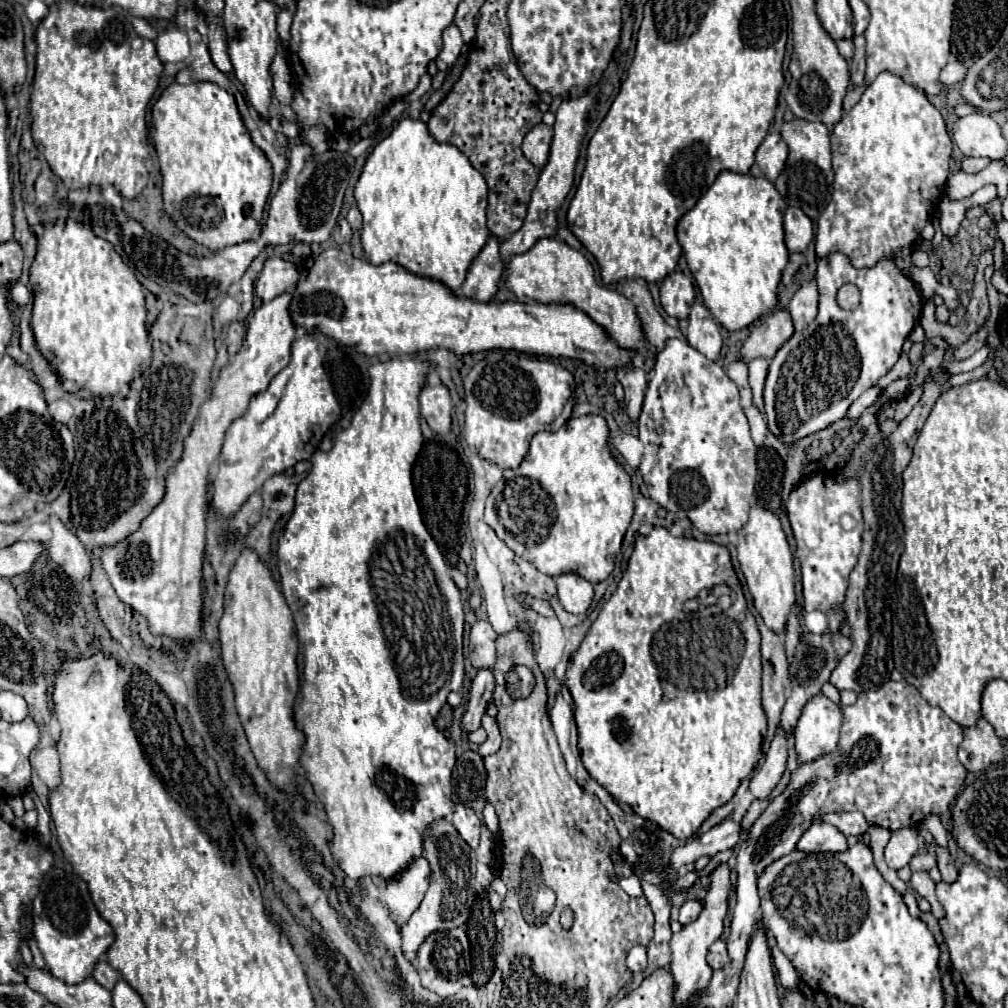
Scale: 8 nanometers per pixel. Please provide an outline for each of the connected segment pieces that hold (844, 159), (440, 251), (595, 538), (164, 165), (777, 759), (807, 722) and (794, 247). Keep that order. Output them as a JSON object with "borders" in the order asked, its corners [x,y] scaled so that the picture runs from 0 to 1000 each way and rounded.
{"borders":[[[[874,71],[854,93],[852,101],[844,107],[844,111],[836,113],[836,117],[828,123],[826,131],[824,131],[824,147],[826,147],[826,169],[828,169],[828,181],[826,181],[826,196],[820,202],[820,206],[814,210],[813,220],[811,220],[811,234],[809,234],[809,250],[813,256],[818,256],[824,250],[836,250],[844,256],[846,264],[850,266],[858,266],[858,264],[866,264],[870,258],[874,256],[884,256],[884,250],[894,246],[894,244],[906,244],[908,238],[912,236],[912,228],[920,222],[924,210],[928,208],[932,194],[936,194],[938,190],[938,181],[941,175],[941,159],[943,159],[943,135],[939,131],[938,119],[934,115],[934,111],[920,99],[918,91],[910,89],[904,83],[898,83],[896,77],[888,75],[886,71]]],[[[398,117],[388,131],[374,141],[364,155],[358,175],[352,183],[354,206],[360,212],[358,242],[368,262],[392,260],[404,268],[441,280],[449,290],[457,288],[469,256],[483,242],[483,181],[469,163],[443,141],[434,141],[424,121],[416,117]]],[[[598,413],[566,415],[553,429],[533,429],[527,444],[513,466],[499,470],[501,484],[493,500],[487,504],[487,490],[481,504],[483,520],[493,532],[517,554],[531,560],[537,569],[574,569],[586,579],[598,577],[610,563],[610,552],[616,546],[616,536],[626,518],[630,500],[626,488],[626,474],[604,446],[604,427]]],[[[172,81],[152,103],[150,117],[154,123],[152,143],[162,175],[160,187],[164,210],[172,216],[176,226],[211,250],[237,240],[255,238],[261,204],[269,190],[269,163],[263,153],[249,141],[231,93],[211,81],[191,81],[186,85]]],[[[771,722],[765,740],[759,748],[759,756],[745,772],[743,784],[747,786],[747,790],[749,792],[763,790],[763,786],[771,780],[773,772],[777,770],[779,760],[781,760],[781,728],[777,722]]],[[[811,688],[797,700],[789,722],[789,744],[793,756],[801,758],[830,742],[834,712],[834,702],[816,688]]],[[[781,204],[779,208],[779,242],[783,250],[799,250],[807,238],[807,220],[795,206]]]]}

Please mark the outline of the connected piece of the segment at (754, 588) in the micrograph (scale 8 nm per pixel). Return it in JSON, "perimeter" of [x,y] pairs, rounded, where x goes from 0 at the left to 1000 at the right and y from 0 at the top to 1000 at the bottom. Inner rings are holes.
{"perimeter":[[[747,502],[741,520],[731,528],[731,536],[733,536],[731,538],[733,562],[739,569],[741,583],[747,591],[747,601],[751,603],[763,625],[767,625],[769,629],[777,629],[781,625],[781,613],[789,599],[789,587],[787,587],[787,550],[783,546],[775,518],[767,508],[755,502]]]}

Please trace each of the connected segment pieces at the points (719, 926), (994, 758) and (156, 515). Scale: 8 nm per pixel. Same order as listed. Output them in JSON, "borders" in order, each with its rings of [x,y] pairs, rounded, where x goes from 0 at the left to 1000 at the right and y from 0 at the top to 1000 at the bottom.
{"borders":[[[[719,855],[711,857],[709,863],[705,865],[705,877],[703,877],[703,883],[701,883],[699,893],[697,893],[697,905],[691,909],[689,915],[678,919],[672,927],[668,927],[668,933],[666,933],[666,942],[668,942],[666,964],[668,964],[670,974],[672,974],[670,998],[676,998],[682,992],[686,992],[688,984],[699,982],[703,972],[705,972],[707,962],[701,956],[701,942],[709,933],[713,933],[713,929],[717,925],[717,913],[719,913],[719,907],[721,907],[721,893],[723,893],[725,879],[727,879],[725,861]]],[[[971,714],[967,720],[957,722],[957,732],[951,740],[951,756],[961,766],[973,766],[995,752],[995,738],[987,730],[985,720],[979,714]]],[[[281,290],[269,300],[263,300],[245,315],[245,319],[245,335],[239,347],[219,367],[211,393],[199,403],[199,411],[184,437],[180,456],[166,472],[166,490],[162,498],[142,516],[134,530],[114,542],[94,546],[102,556],[102,565],[116,591],[134,607],[142,609],[152,627],[166,629],[176,637],[189,637],[197,631],[203,502],[207,498],[205,482],[209,462],[219,448],[227,421],[243,411],[247,395],[261,389],[269,375],[289,357],[289,341],[295,327],[289,317],[289,292]]]]}

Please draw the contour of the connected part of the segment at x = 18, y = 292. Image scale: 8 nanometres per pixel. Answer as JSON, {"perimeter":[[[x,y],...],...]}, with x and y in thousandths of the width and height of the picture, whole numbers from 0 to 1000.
{"perimeter":[[[19,279],[13,280],[10,284],[10,293],[13,299],[15,299],[19,304],[25,304],[30,297],[30,291],[28,286],[21,282]]]}

